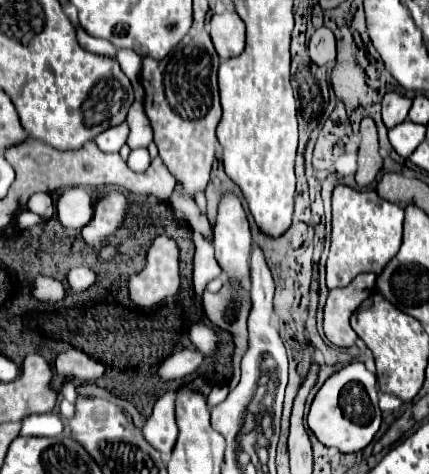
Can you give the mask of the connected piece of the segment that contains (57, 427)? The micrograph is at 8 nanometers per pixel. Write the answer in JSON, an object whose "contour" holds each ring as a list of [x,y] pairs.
{"contour":[[[56,413],[32,415],[22,421],[20,435],[36,435],[36,437],[56,437],[64,431],[64,423]]]}

